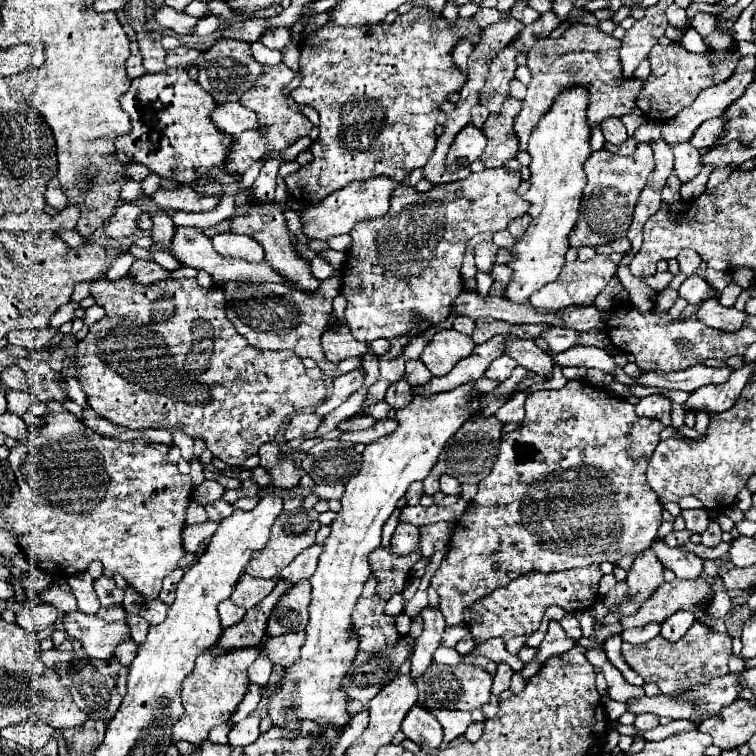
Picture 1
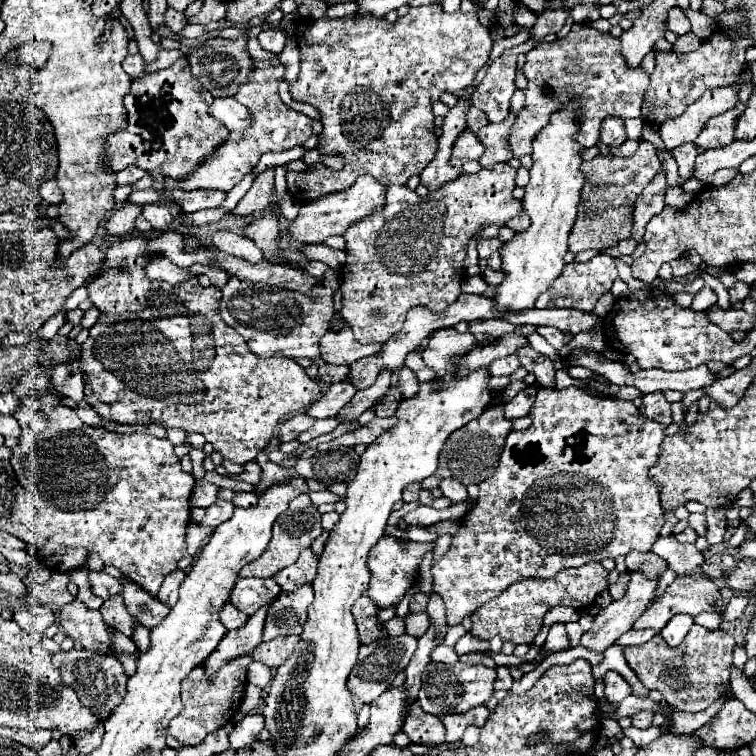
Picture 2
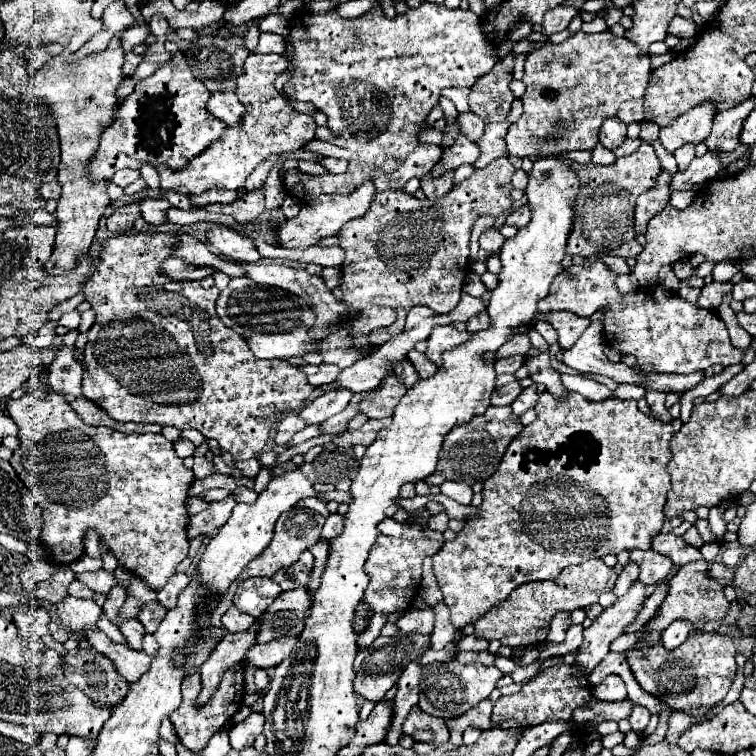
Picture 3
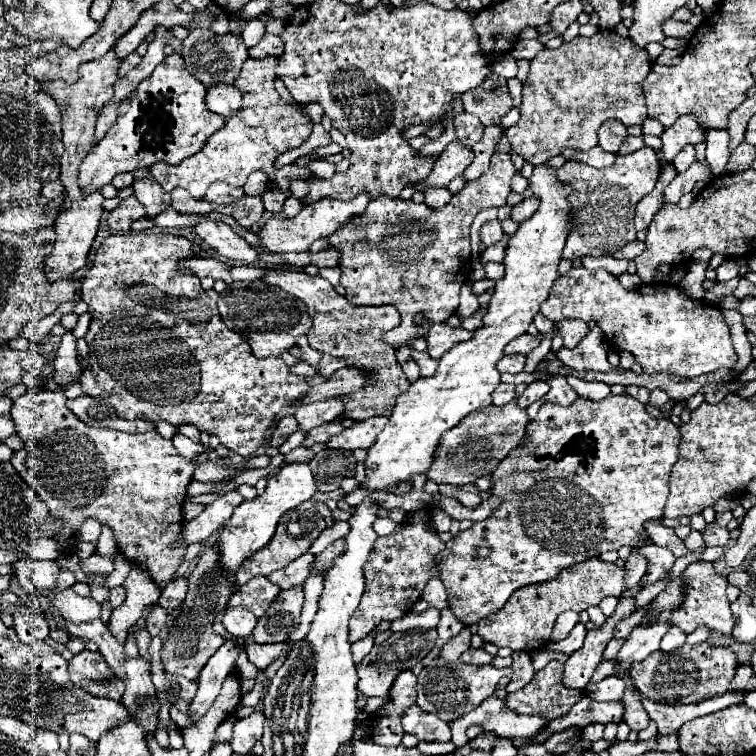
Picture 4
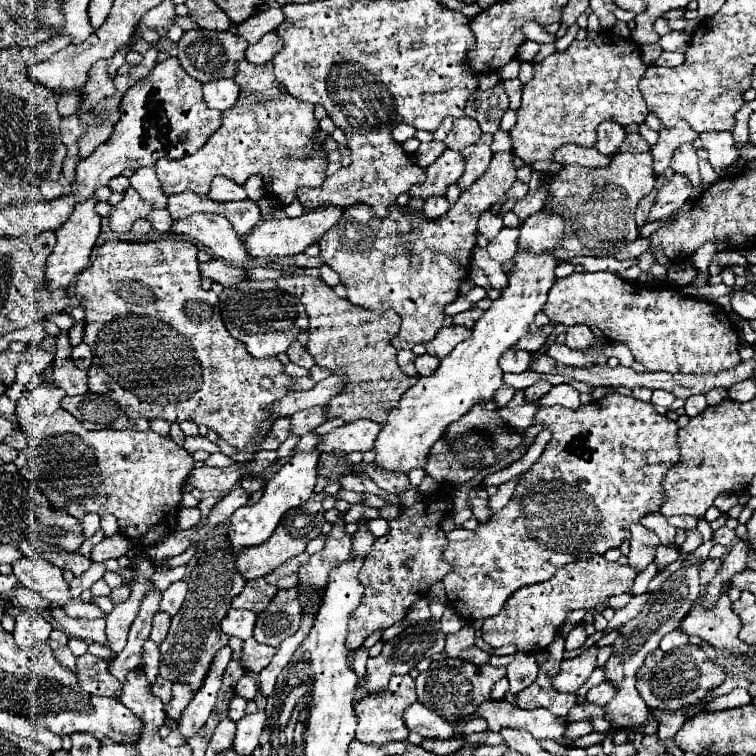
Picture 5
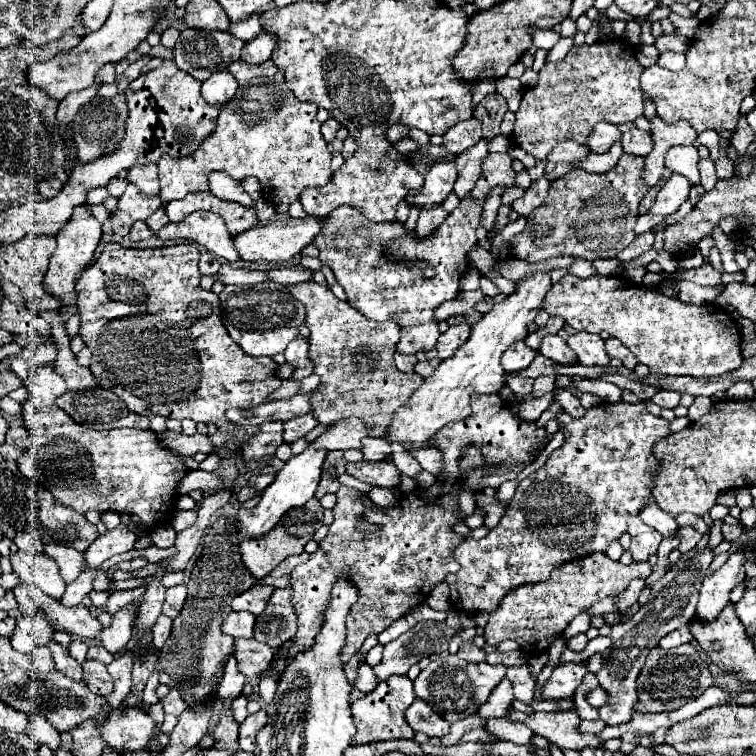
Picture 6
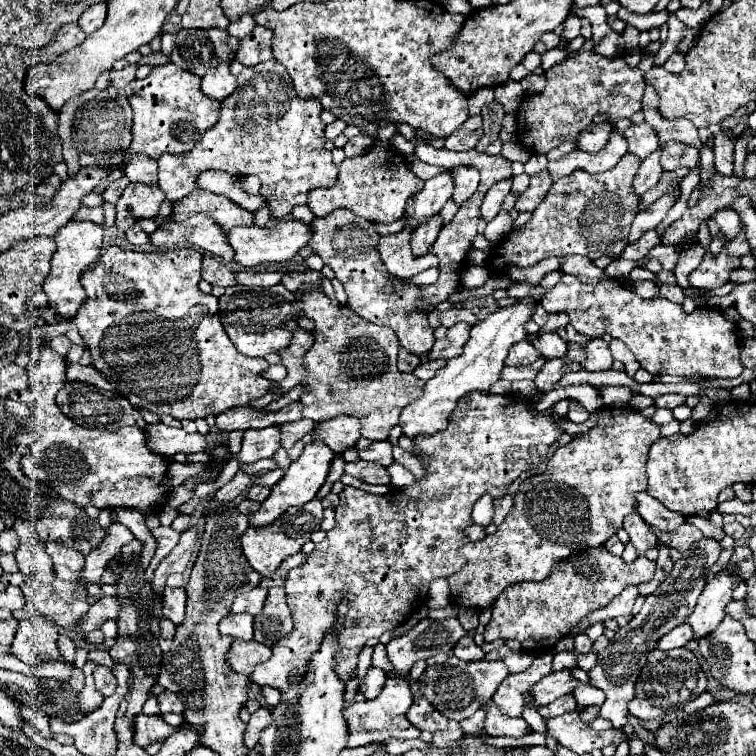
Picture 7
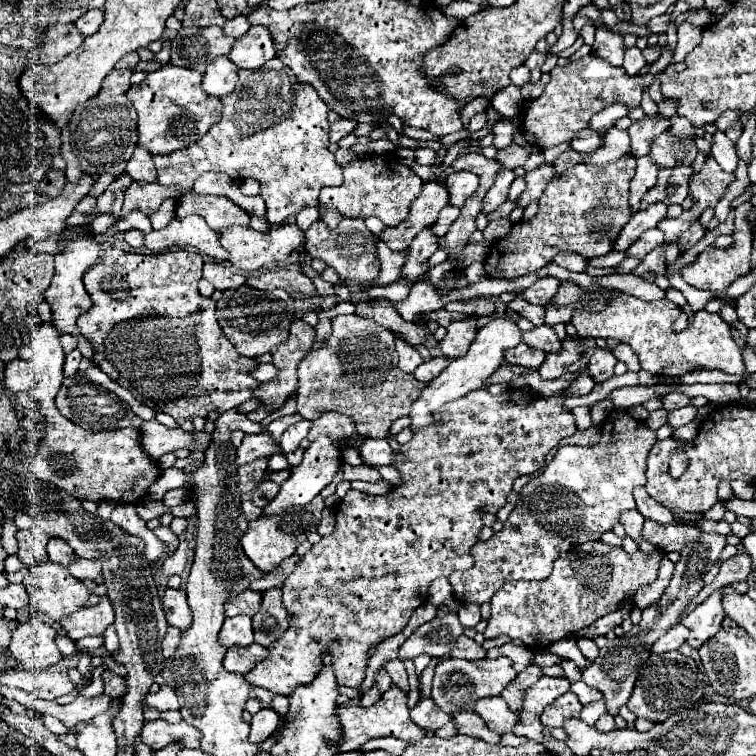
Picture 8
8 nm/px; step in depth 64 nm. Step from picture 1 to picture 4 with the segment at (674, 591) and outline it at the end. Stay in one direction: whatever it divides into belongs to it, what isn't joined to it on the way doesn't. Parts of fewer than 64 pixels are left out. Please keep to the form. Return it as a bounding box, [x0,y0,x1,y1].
[670,562,736,636]

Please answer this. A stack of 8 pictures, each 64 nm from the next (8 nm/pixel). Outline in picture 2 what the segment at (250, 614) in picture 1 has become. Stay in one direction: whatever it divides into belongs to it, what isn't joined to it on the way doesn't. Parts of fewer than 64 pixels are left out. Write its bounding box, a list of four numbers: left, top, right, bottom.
[204,606,268,676]

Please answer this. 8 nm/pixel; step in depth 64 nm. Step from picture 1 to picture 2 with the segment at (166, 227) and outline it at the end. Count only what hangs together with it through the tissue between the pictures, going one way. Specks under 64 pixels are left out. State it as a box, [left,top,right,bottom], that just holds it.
[142,204,172,226]

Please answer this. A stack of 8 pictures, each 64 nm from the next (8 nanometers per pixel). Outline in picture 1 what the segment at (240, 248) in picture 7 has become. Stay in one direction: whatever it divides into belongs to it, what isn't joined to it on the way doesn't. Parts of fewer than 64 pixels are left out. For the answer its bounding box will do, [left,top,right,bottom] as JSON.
[300,176,398,240]

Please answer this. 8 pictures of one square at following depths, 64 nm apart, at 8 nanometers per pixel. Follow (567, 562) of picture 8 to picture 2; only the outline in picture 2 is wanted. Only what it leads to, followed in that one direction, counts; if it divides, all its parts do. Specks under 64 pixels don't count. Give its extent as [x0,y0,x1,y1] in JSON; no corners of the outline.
[472,562,608,644]

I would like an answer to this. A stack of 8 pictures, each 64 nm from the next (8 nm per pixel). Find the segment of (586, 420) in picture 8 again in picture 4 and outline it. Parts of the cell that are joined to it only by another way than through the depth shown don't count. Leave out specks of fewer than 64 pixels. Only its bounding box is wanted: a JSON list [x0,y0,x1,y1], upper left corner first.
[536,376,578,406]

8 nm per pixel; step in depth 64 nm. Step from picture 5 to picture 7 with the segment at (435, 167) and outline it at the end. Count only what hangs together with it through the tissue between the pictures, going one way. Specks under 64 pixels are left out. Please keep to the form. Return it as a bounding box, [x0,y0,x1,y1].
[406,172,452,230]

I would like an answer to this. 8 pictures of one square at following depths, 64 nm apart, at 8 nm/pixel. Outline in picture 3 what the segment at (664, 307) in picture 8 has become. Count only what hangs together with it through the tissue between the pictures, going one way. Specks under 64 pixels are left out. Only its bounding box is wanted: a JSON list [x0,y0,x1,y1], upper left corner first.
[538,260,744,374]

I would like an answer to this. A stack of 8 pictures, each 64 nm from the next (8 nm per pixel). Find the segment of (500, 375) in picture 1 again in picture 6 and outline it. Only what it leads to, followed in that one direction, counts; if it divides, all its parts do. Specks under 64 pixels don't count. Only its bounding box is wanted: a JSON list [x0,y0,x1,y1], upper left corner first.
[502,342,538,372]

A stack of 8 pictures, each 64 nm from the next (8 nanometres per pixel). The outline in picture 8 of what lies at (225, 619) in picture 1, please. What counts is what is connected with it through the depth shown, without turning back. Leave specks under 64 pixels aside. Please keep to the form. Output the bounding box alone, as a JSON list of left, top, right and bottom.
[220,616,254,648]

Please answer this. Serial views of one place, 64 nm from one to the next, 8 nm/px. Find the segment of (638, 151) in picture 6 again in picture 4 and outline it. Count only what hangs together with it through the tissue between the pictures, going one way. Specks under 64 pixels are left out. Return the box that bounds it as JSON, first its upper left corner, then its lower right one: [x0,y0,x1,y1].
[618,136,644,154]

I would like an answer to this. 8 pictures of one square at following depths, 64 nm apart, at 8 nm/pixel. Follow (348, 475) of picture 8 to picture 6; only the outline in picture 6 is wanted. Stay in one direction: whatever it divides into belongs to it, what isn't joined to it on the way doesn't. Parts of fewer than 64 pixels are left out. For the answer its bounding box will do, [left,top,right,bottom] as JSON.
[346,462,398,488]

